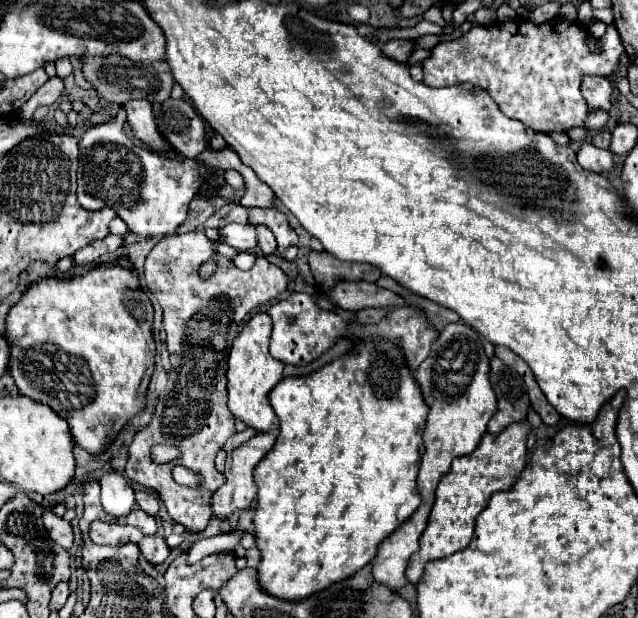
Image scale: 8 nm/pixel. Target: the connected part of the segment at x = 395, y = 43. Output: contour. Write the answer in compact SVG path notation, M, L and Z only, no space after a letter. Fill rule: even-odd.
M391 39L391 41L385 41L381 45L381 51L383 51L385 57L391 57L391 59L397 59L397 61L405 61L407 63L407 57L411 53L411 41Z

